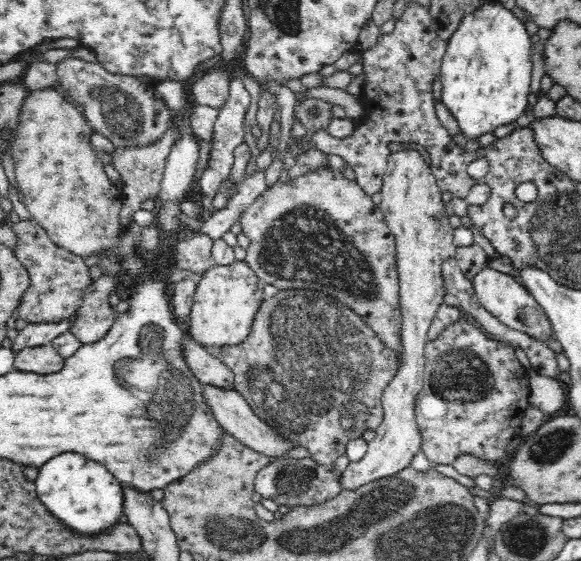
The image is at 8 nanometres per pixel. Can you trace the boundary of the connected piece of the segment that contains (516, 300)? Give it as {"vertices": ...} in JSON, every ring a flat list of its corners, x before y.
{"vertices":[[485,264,485,268,482,268,472,281,472,286,481,304,501,324,519,332,529,334,543,344,546,344,547,340,551,340,551,336,555,338,551,321,545,315,545,311,542,310,541,305,523,285,518,284,511,276,503,274,503,272,497,272,497,270,493,270,493,268,489,268]]}

